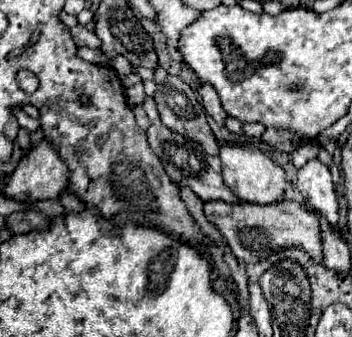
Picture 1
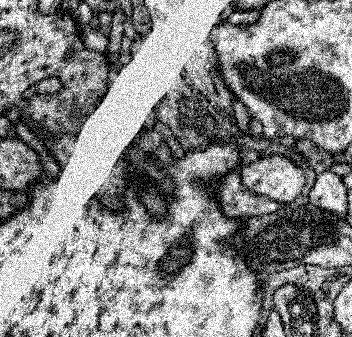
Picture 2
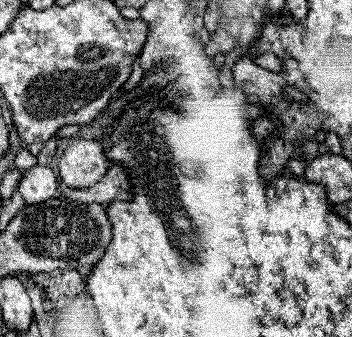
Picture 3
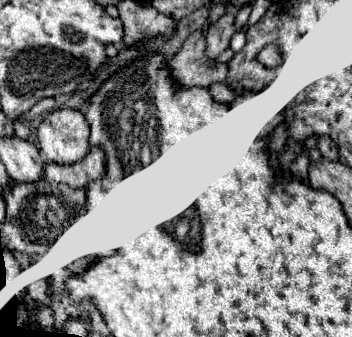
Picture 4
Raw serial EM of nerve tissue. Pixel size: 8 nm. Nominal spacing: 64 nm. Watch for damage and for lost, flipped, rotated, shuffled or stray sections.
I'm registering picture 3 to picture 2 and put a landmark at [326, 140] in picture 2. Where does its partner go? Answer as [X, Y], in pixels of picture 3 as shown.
[47, 131]

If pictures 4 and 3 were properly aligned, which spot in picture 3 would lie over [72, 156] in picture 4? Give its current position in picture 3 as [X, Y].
[83, 180]

